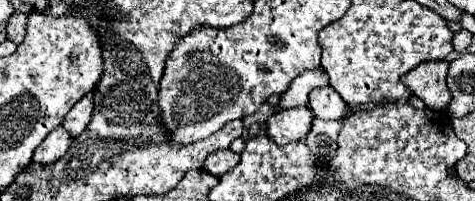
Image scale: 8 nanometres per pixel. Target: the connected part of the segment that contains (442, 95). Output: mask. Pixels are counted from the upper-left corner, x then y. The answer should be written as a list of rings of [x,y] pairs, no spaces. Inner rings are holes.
[[[427,61],[419,67],[411,69],[403,75],[401,83],[407,85],[413,95],[417,95],[429,109],[443,111],[451,101],[445,77],[447,77],[447,61]]]

